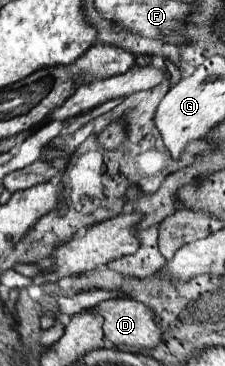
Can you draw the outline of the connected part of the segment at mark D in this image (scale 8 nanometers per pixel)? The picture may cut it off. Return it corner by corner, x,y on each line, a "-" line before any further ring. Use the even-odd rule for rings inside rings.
111,298
87,308
87,312
103,316
105,340
113,346
155,348
161,342
161,330
155,324
155,314
143,302
133,298

